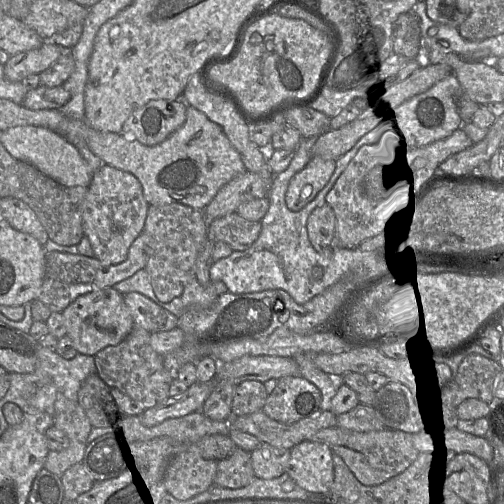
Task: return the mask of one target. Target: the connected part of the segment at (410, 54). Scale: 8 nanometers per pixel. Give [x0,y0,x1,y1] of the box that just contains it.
[392,10,421,59]

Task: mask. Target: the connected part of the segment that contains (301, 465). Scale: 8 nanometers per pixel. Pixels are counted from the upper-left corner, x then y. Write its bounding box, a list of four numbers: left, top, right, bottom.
[285,440,334,492]

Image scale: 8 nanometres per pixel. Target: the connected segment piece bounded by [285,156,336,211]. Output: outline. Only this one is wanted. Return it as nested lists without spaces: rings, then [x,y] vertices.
[[[312,156],[307,165],[293,176],[285,194],[290,210],[299,211],[316,197],[333,174],[335,161]]]

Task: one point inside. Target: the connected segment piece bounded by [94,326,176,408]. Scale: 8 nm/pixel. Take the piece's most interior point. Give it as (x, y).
(132, 366)

